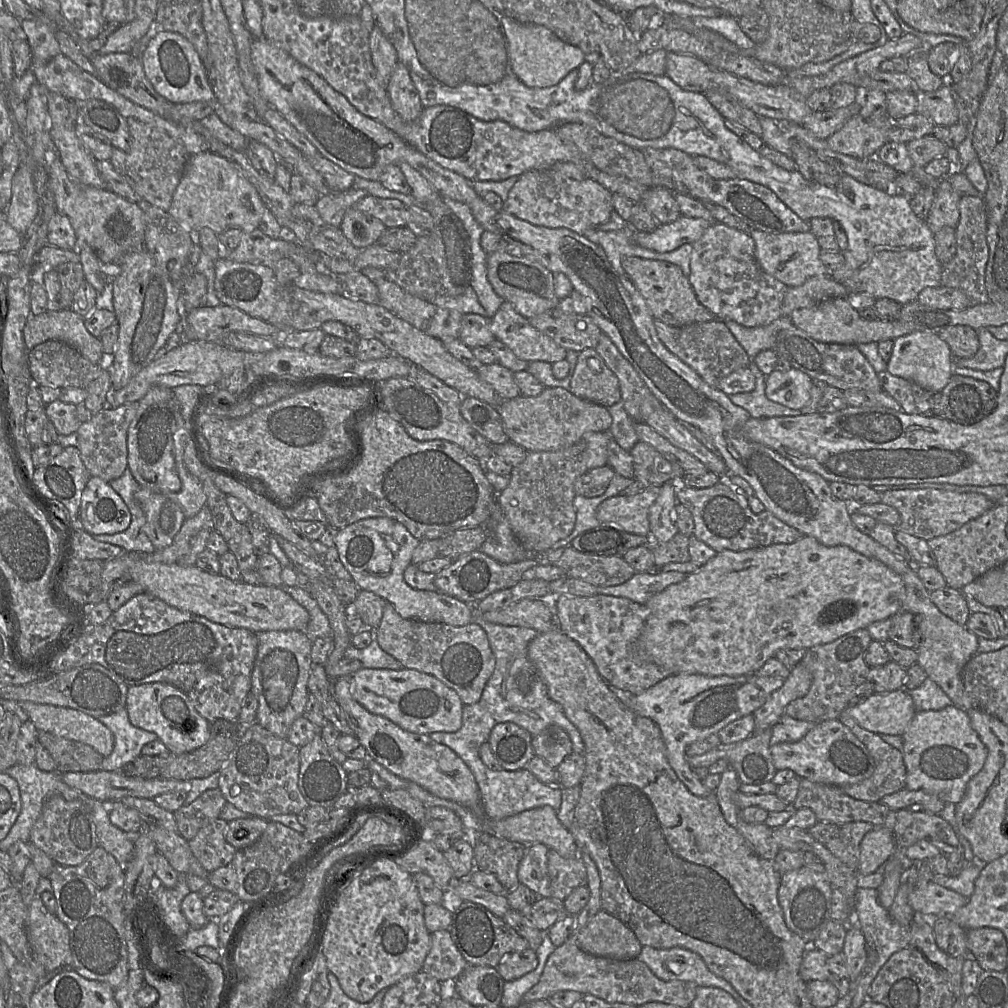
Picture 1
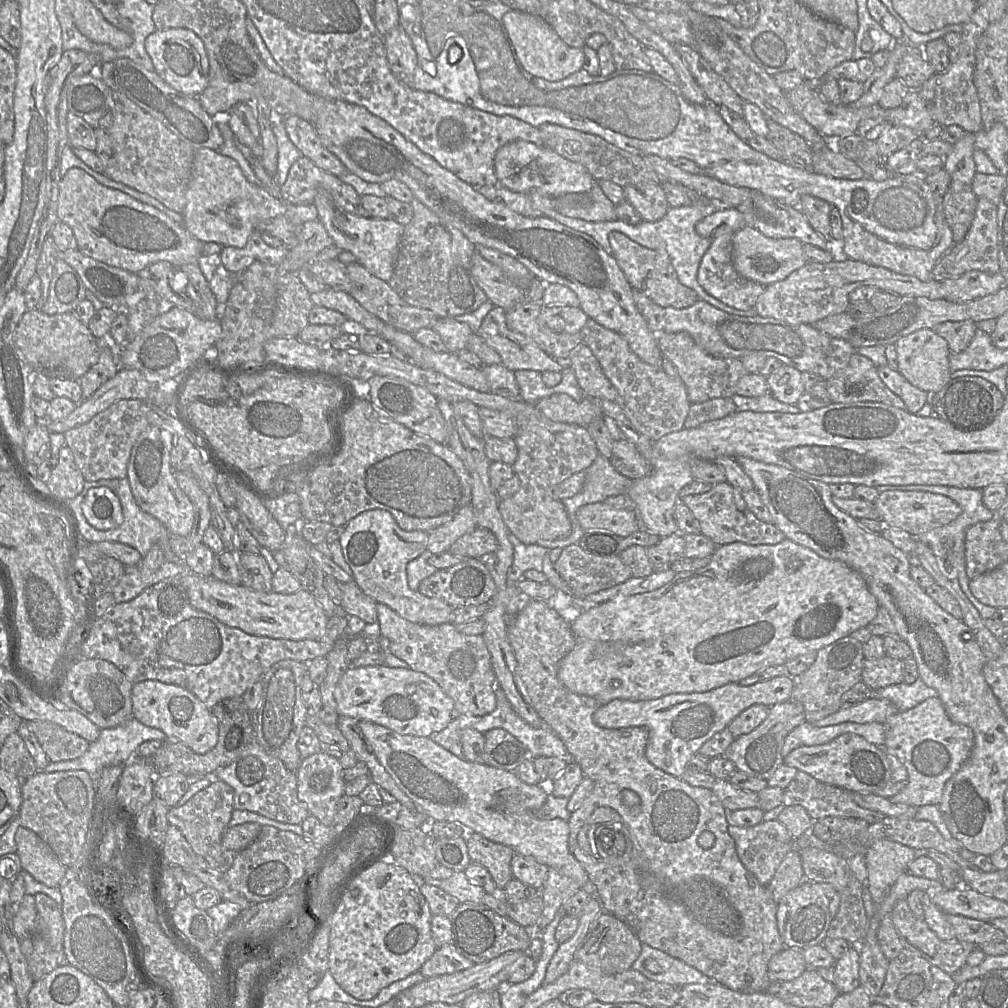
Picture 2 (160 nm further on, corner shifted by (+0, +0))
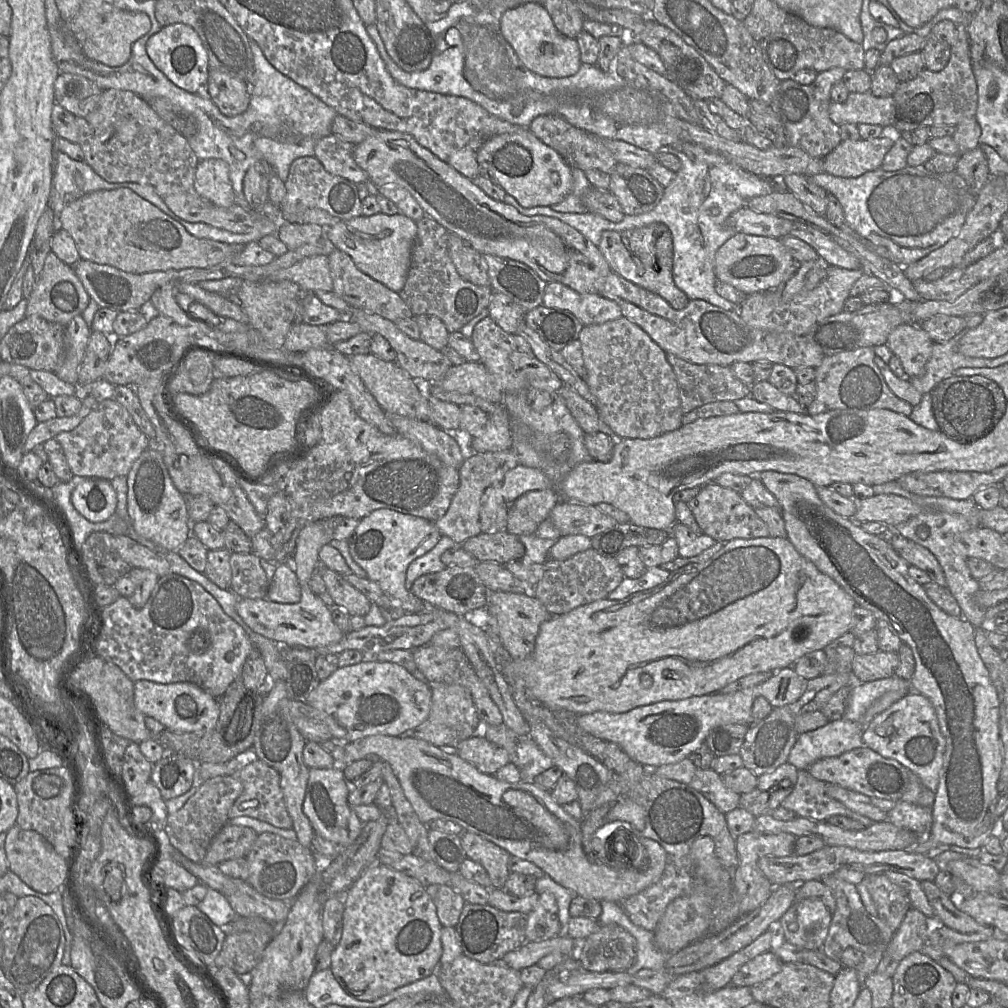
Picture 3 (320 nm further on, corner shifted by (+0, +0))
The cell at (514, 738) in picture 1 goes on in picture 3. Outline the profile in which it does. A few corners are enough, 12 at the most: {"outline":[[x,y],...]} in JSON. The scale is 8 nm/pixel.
{"outline":[[479,732],[454,752],[480,772],[494,775],[510,763],[507,751]]}

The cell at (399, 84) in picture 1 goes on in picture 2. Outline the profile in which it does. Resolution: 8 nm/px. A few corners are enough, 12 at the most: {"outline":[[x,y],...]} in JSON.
{"outline":[[399,24],[382,38],[392,73],[412,88],[418,59]]}

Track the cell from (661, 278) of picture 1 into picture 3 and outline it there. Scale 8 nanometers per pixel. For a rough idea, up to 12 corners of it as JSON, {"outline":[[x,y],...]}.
{"outline":[[665,224],[604,231],[612,272],[676,310],[690,299],[673,281]]}

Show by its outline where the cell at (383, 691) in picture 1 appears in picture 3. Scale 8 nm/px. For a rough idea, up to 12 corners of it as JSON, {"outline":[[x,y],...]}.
{"outline":[[365,658],[308,695],[337,742],[422,724],[432,690]]}

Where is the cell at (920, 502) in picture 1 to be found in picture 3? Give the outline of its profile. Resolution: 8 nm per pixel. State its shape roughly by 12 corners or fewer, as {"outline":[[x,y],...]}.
{"outline":[[900,495],[857,500],[853,520],[895,527],[923,508]]}

